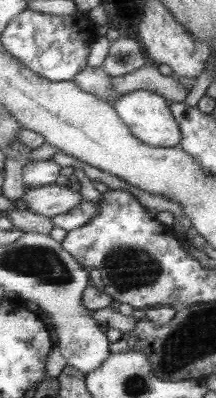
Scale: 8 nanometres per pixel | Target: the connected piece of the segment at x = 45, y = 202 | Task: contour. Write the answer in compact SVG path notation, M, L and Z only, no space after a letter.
M52 184L39 188L29 188L23 195L27 209L46 217L54 217L72 209L81 199L80 194L72 192L68 186Z

